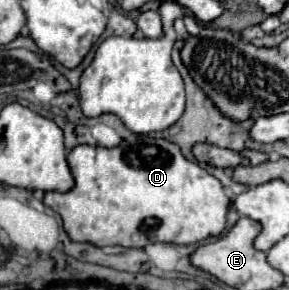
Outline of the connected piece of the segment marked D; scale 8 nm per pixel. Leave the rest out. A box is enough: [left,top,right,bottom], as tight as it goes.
[43,137,229,247]

